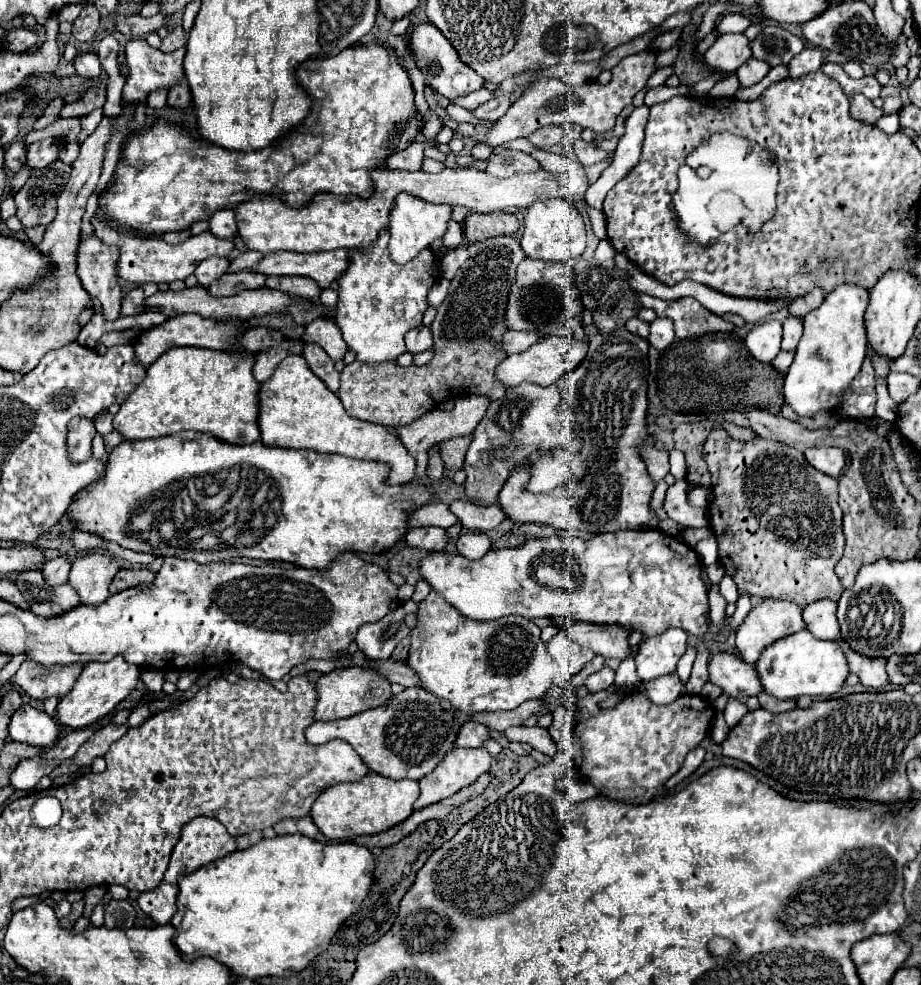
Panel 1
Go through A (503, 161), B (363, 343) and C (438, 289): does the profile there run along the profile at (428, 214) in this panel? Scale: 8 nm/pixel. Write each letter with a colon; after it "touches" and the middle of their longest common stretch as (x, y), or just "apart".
A: apart
B: touches (392, 259)
C: apart

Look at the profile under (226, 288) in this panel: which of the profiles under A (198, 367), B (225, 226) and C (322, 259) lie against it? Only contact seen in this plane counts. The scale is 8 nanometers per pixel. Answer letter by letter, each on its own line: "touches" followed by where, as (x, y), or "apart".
A: apart
B: apart
C: touches (259, 272)

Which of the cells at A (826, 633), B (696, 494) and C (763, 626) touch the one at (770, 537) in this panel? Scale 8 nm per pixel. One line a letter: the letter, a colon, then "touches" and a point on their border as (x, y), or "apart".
A: touches (820, 599)
B: touches (710, 499)
C: touches (784, 600)

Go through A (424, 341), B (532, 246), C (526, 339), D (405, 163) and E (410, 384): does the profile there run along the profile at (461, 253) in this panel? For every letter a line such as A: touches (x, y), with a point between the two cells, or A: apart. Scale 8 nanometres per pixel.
A: apart
B: apart
C: apart
D: apart
E: touches (462, 263)

